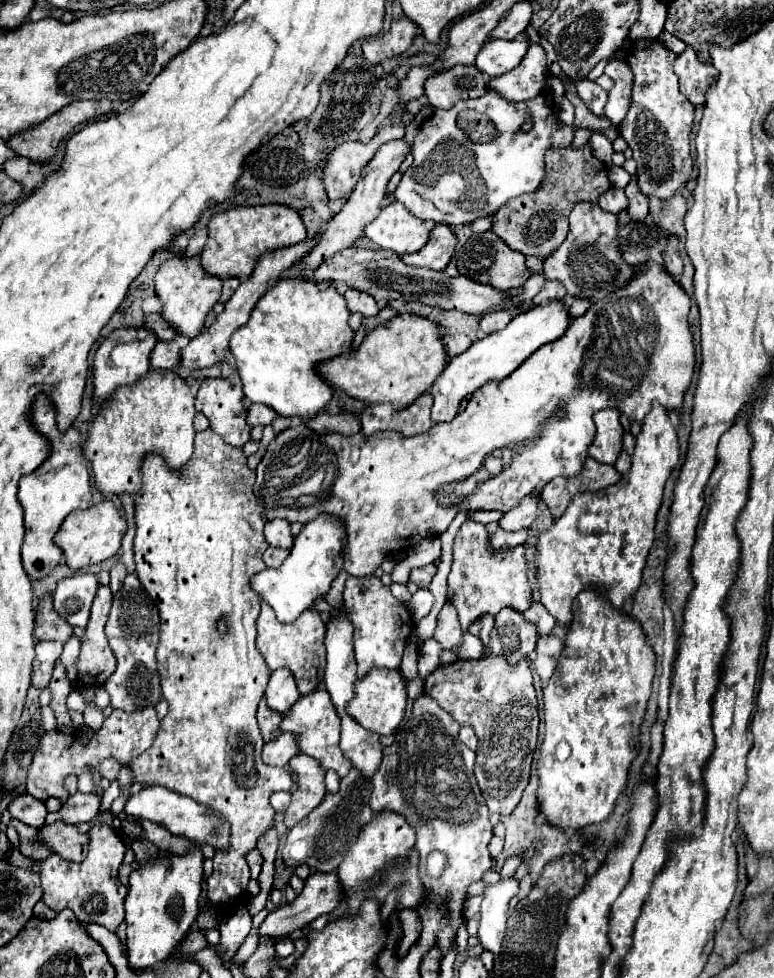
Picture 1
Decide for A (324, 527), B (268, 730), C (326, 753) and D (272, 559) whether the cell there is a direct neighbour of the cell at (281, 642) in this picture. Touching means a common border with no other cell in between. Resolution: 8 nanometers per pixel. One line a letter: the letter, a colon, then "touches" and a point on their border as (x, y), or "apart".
A: touches (277, 616)
B: apart
C: touches (311, 692)
D: apart

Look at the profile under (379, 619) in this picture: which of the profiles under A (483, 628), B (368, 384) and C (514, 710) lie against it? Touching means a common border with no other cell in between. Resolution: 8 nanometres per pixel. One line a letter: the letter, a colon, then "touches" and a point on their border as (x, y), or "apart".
A: apart
B: apart
C: apart

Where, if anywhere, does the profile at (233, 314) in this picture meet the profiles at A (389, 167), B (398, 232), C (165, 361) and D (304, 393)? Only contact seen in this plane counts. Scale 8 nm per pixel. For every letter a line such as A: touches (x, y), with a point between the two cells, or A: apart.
A: touches (311, 249)
B: apart
C: touches (180, 358)
D: touches (249, 314)

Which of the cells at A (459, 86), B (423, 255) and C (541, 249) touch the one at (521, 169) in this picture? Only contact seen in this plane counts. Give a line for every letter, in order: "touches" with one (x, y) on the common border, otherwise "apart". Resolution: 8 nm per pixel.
A: touches (459, 100)
B: touches (446, 224)
C: touches (541, 182)

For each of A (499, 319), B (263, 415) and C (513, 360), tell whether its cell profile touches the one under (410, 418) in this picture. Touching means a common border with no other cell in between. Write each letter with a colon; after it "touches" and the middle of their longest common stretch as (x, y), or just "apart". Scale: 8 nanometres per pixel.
A: apart
B: apart
C: touches (431, 406)

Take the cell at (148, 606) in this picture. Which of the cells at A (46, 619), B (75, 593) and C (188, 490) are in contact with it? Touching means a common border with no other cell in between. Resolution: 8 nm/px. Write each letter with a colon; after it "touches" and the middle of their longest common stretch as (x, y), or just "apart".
A: apart
B: apart
C: touches (159, 629)

